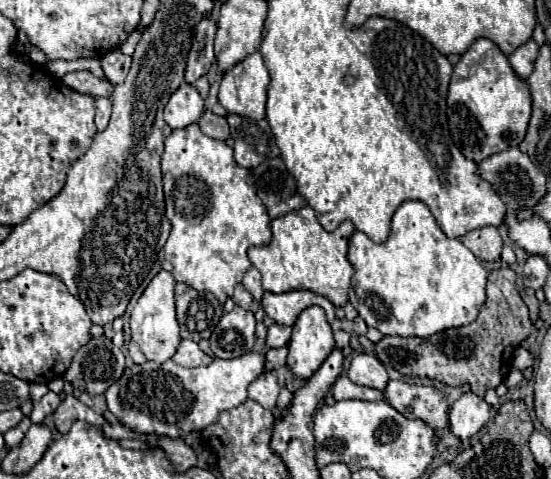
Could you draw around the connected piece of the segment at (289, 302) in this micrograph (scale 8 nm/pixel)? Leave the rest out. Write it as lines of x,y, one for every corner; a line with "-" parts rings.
266,291
260,303
264,307
264,313
280,325
294,325
298,315
310,305
320,305
326,311
328,323
336,319
334,305
320,295
312,295
310,291
288,291
288,293
278,293
278,295

